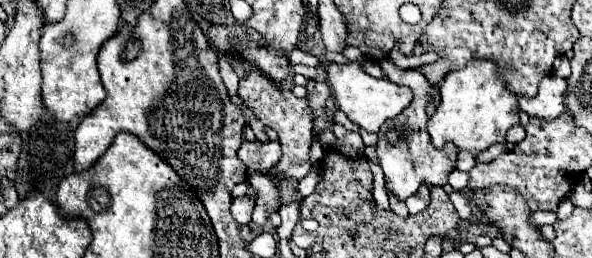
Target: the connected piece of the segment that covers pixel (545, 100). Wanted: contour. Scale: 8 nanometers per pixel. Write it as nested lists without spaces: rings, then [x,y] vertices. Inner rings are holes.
[[[548,74],[540,82],[540,92],[534,98],[524,98],[520,96],[520,108],[532,118],[544,118],[544,120],[554,120],[560,114],[564,114],[564,102],[562,96],[566,92],[566,80],[554,74]]]

